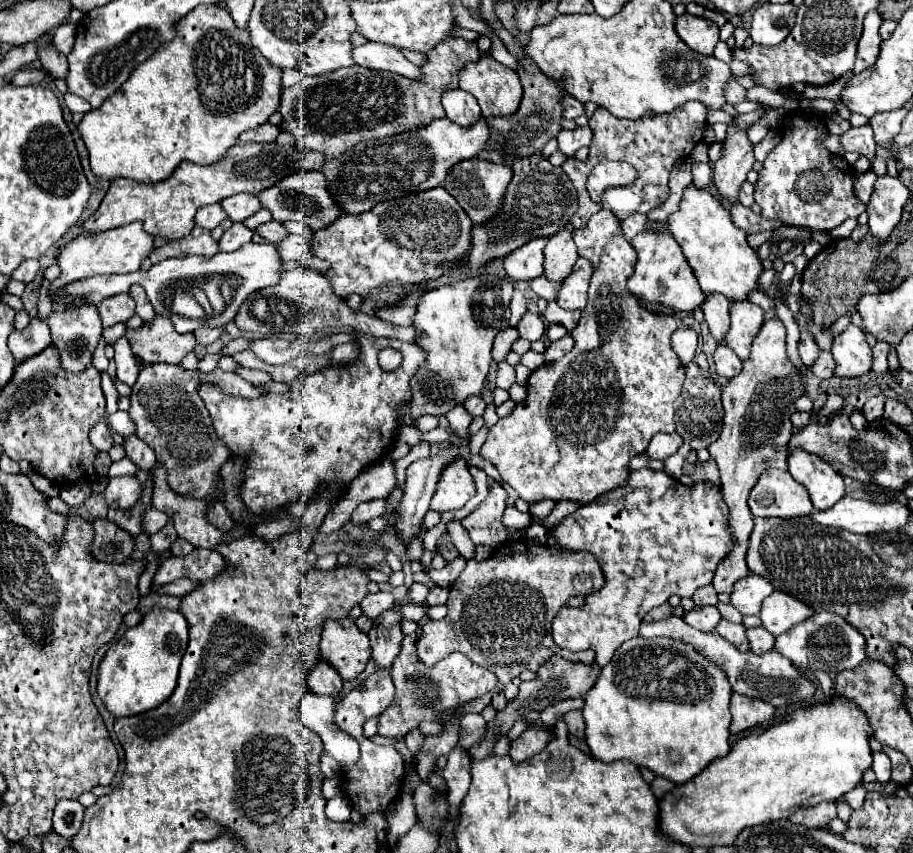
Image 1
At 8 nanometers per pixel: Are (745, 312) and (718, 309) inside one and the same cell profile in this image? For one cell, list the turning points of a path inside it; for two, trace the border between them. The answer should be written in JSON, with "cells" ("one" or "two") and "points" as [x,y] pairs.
{"cells":"two","points":[[725,344],[726,332],[729,332],[730,327],[729,309],[731,303]]}

